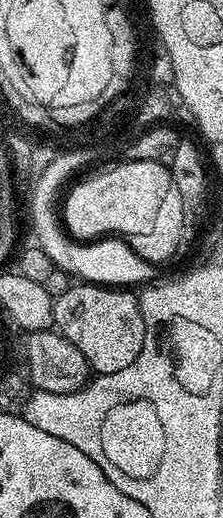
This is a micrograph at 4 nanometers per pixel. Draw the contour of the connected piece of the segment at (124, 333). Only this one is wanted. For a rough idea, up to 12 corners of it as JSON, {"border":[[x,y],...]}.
{"border":[[84,281],[53,300],[53,327],[97,375],[145,340],[132,290]]}

